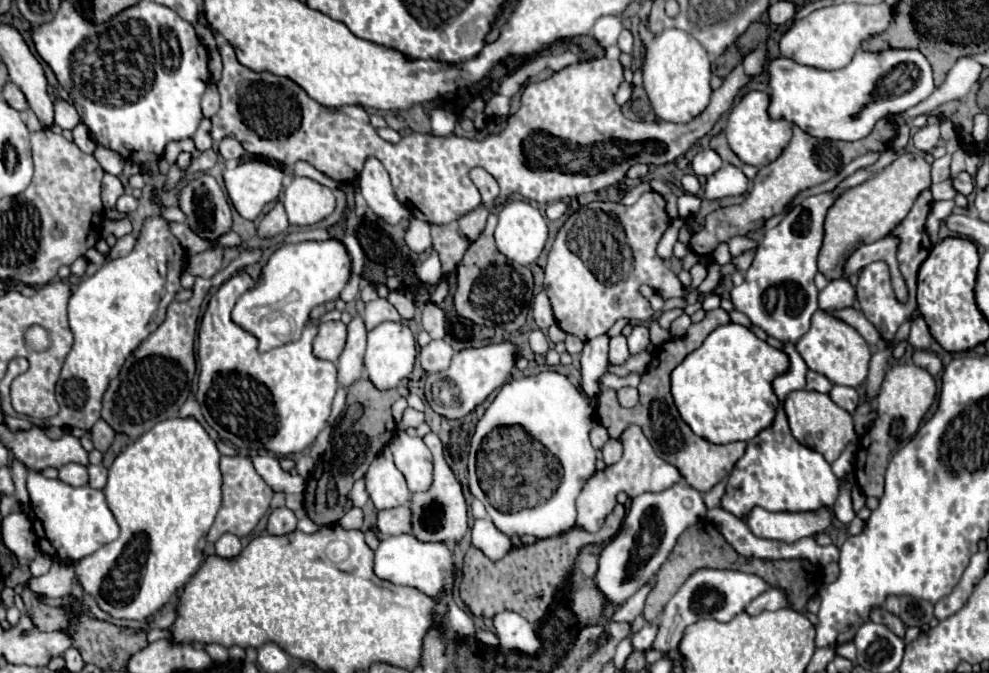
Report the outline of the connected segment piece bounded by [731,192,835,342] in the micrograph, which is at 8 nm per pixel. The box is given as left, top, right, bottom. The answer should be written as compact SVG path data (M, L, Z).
M823 192L817 196L809 196L801 204L797 204L775 228L765 232L765 236L757 248L757 254L753 258L753 264L745 272L745 282L731 290L731 300L735 304L735 310L747 314L751 318L751 322L755 326L763 328L771 338L777 338L781 342L797 342L809 330L811 316L819 308L817 306L819 290L813 282L813 278L817 274L817 254L823 244L823 222L825 222L827 210L833 206L833 202L835 202L833 192Z

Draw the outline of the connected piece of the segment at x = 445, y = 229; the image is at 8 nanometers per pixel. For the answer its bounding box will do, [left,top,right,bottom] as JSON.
[431,222,469,274]

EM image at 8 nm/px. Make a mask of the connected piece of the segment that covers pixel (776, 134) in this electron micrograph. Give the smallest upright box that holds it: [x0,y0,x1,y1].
[725,90,793,168]

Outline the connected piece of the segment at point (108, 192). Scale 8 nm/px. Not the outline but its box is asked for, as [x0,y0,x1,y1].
[101,172,125,208]

